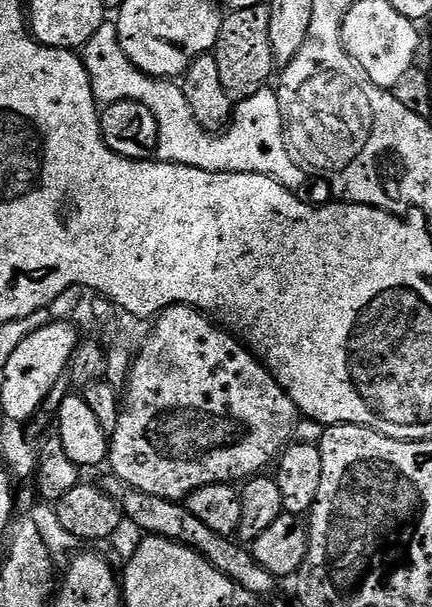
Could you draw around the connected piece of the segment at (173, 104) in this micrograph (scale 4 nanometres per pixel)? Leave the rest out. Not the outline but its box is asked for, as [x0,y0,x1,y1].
[82,23,306,191]

